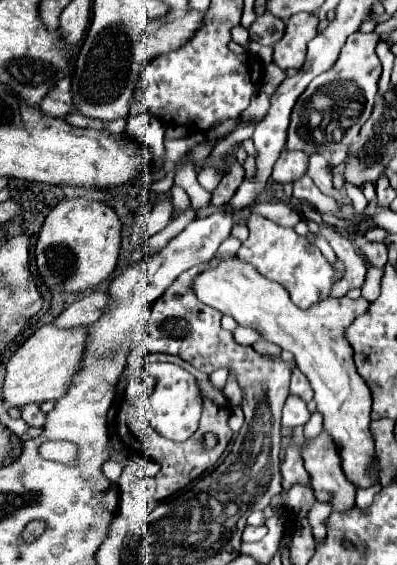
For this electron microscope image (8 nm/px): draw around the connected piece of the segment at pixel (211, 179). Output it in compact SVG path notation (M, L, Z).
M204 170L204 172L200 172L198 182L200 182L200 186L202 186L204 190L214 192L214 190L216 190L216 184L218 184L220 180L218 180L218 174L214 174L212 170Z

